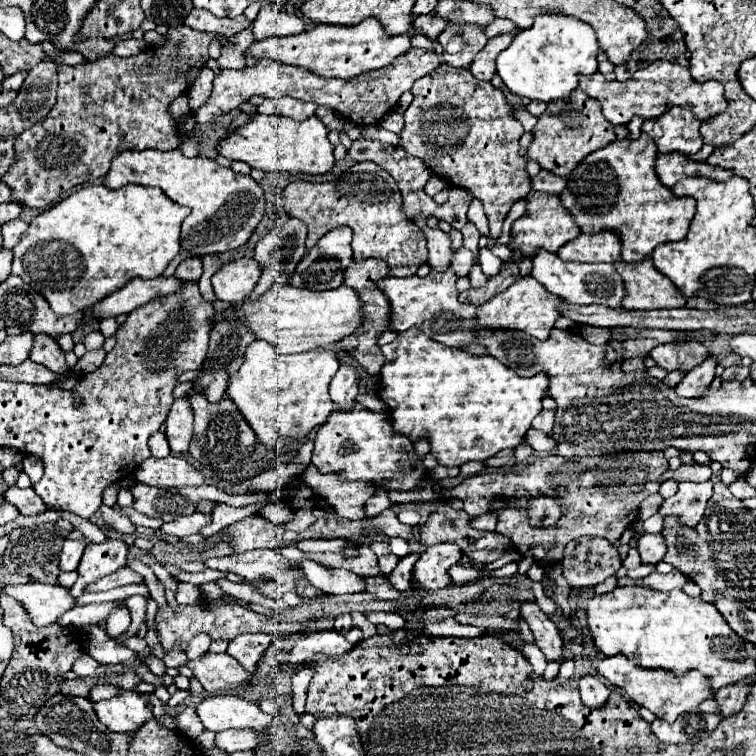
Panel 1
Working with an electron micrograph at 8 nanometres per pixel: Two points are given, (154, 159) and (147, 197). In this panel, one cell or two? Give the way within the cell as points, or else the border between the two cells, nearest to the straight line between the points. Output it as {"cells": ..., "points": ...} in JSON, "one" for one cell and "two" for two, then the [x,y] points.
{"cells":"two","points":[[100,182],[110,190],[120,189],[128,184],[156,187],[162,190],[171,201],[191,209],[190,214],[186,216],[181,225],[181,249]]}

